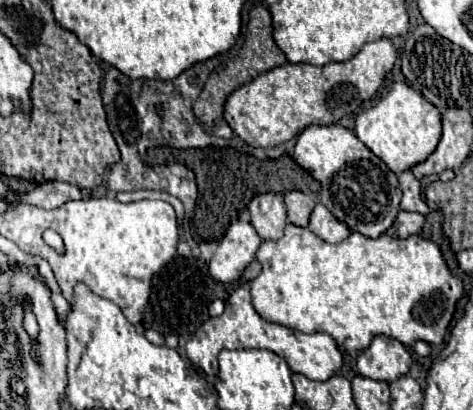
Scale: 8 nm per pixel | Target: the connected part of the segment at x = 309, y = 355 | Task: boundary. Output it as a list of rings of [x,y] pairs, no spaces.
[[[248,285],[238,287],[226,301],[226,309],[220,317],[208,319],[198,331],[192,335],[192,339],[186,343],[186,355],[188,359],[200,367],[208,377],[214,377],[218,373],[218,353],[222,349],[268,349],[276,355],[284,357],[288,367],[294,373],[306,375],[312,381],[326,381],[330,379],[340,367],[342,367],[342,355],[336,345],[336,341],[326,333],[312,333],[306,335],[302,331],[270,323],[262,319],[250,301],[250,289]]]

